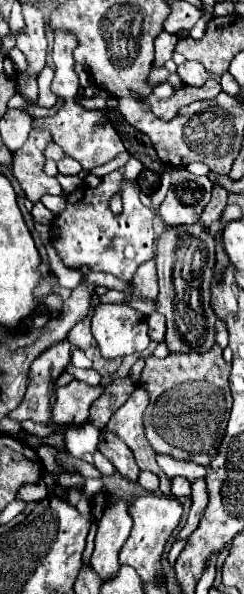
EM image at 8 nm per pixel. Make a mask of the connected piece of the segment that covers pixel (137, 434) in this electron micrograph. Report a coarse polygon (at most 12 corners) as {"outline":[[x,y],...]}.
{"outline":[[136,387],[110,417],[106,429],[134,453],[140,469],[160,477],[170,495],[172,481],[156,465],[156,451],[144,433],[150,397]]}

